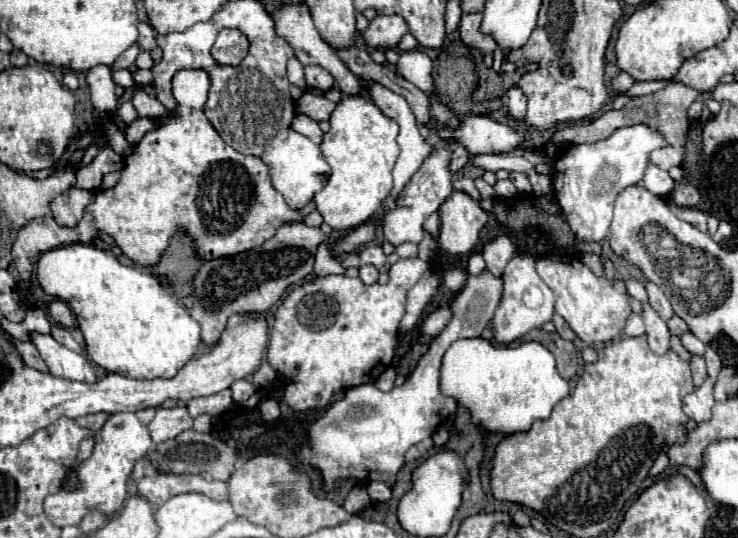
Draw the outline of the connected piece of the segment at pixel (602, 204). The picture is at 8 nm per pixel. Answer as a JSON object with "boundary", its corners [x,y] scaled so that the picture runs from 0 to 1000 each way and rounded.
{"boundary":[[[860,230],[839,238],[833,249],[812,264],[771,271],[757,290],[752,301],[749,349],[782,446],[812,450],[822,439],[836,361],[844,349],[869,338],[874,312],[879,309],[879,286],[898,271],[904,271],[904,260],[893,242],[877,230]]]}

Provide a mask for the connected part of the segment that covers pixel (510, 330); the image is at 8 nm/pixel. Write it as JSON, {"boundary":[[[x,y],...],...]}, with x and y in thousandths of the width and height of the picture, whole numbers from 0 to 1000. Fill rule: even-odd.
{"boundary":[[[701,472],[690,483],[682,506],[682,550],[671,576],[671,587],[665,595],[668,625],[676,639],[692,639],[703,628],[709,628],[717,613],[736,606],[749,587],[749,561],[752,550],[744,539],[744,532],[730,517],[725,502],[725,480],[714,472]]]}

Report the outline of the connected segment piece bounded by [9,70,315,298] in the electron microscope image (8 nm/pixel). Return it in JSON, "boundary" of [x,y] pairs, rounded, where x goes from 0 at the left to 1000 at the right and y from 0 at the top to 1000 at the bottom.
{"boundary":[[[245,130],[237,138],[234,145],[234,178],[240,186],[237,219],[218,219],[221,234],[194,253],[194,260],[183,271],[183,283],[175,294],[169,294],[169,316],[164,320],[161,338],[148,353],[131,357],[129,375],[118,383],[118,394],[112,398],[104,420],[88,424],[88,420],[80,420],[72,405],[47,405],[37,420],[26,424],[23,446],[18,450],[18,461],[15,461],[18,483],[15,483],[12,502],[23,509],[20,520],[23,520],[28,554],[37,554],[42,539],[42,517],[45,517],[50,476],[88,454],[102,454],[102,450],[129,454],[131,431],[140,431],[156,442],[167,472],[178,480],[183,491],[210,494],[215,480],[221,476],[229,454],[229,442],[240,431],[243,420],[256,420],[256,435],[267,446],[270,476],[275,483],[283,483],[294,476],[343,465],[346,457],[354,457],[359,446],[364,446],[381,416],[408,413],[419,394],[427,390],[424,375],[419,375],[408,390],[392,387],[383,364],[367,346],[362,309],[346,290],[324,286],[321,279],[316,279],[299,260],[299,253],[291,245],[291,238],[275,212],[280,167],[283,167],[283,145],[275,130]]]}

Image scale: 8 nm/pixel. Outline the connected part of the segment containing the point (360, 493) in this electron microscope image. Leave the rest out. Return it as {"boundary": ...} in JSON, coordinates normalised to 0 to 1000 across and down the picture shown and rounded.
{"boundary":[[[481,903],[481,907],[470,918],[470,929],[467,929],[465,944],[467,944],[470,952],[476,952],[476,955],[486,955],[486,952],[492,952],[500,937],[503,937],[503,929],[500,929],[497,911],[495,911],[492,903]]]}

